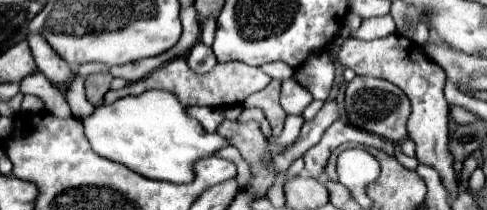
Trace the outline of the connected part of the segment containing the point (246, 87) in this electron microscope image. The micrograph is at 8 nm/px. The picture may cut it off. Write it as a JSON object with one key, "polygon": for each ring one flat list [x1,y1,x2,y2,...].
{"polygon":[[178,56,170,62,166,62,164,66,156,68,152,74,148,74,146,78,128,84,122,90,110,90,104,94,102,98,102,106,112,104,114,100,126,96,126,94,142,94,148,88,162,88,162,90,170,90,172,94,176,94,182,102,186,102,186,106,210,106,210,108,222,108,222,106,234,106,234,104,242,104,250,94,262,90,264,86,268,86,272,78,266,76,260,68,254,66,246,66,242,62,226,62,226,64,216,64,210,72,206,74,196,74,188,68,186,58]]}

